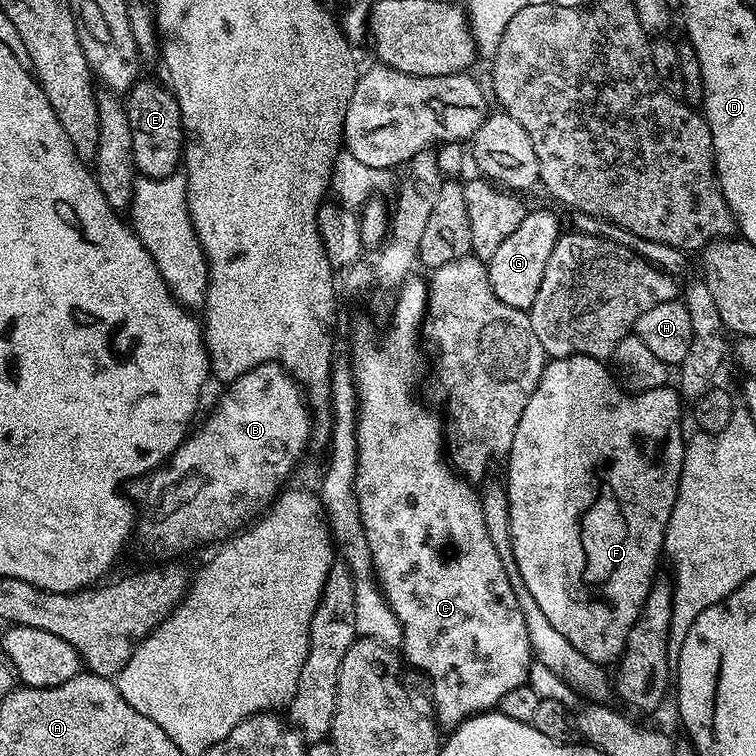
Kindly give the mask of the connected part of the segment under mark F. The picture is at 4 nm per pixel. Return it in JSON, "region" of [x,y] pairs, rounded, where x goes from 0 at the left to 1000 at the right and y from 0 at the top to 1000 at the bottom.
{"region":[[[784,471],[730,474],[721,480],[706,521],[701,521],[696,542],[690,542],[690,553],[685,553],[685,569],[680,569],[680,585],[669,604],[669,615],[672,614],[669,649],[677,728],[685,754],[696,778],[701,780],[701,786],[706,788],[713,806],[722,812],[724,821],[733,828],[733,833],[738,833],[738,839],[743,839],[743,844],[749,844],[749,849],[754,849],[759,860],[770,860],[775,870],[795,881],[804,881],[808,873],[810,877],[819,874],[828,854],[828,844],[854,796],[858,780],[862,779],[865,763],[869,761],[868,745],[876,741],[878,704],[884,698],[886,680],[892,675],[907,591],[907,575],[905,577],[905,566],[899,562],[899,534],[902,525],[889,511],[840,521],[821,513],[815,507],[813,497],[802,485],[800,478],[787,476]]]}

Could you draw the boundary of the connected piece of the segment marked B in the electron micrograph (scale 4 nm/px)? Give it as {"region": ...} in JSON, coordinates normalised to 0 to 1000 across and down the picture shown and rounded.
{"region":[[[343,481],[329,492],[316,493],[308,503],[312,504],[298,516],[296,525],[276,548],[275,561],[267,562],[261,571],[258,567],[212,618],[187,634],[173,636],[172,656],[183,668],[184,683],[177,704],[206,735],[218,730],[222,734],[218,737],[238,738],[253,725],[284,721],[316,705],[324,694],[360,671],[373,643],[382,639],[381,628],[401,606],[407,581],[414,581],[415,550],[403,515],[372,481]]]}

